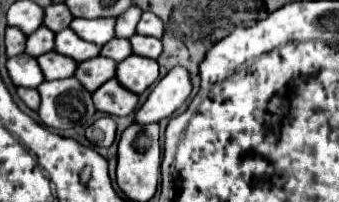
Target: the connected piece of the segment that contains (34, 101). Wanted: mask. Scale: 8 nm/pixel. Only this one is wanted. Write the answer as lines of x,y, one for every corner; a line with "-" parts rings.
18,88
16,94
18,94
18,98
20,98
30,110
38,110
38,106
40,106
40,96
38,96
36,90
32,90
32,88

